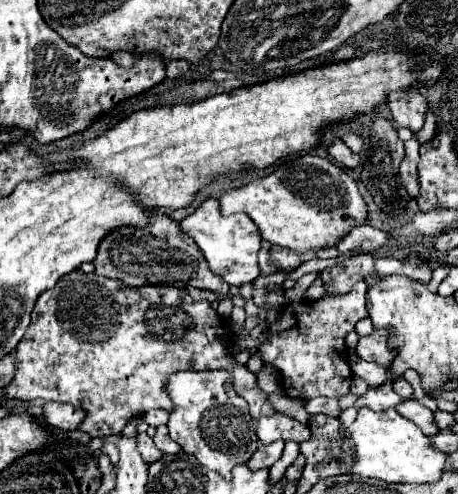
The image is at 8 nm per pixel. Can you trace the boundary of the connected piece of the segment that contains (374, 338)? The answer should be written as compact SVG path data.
M384 327L384 329L374 329L374 333L370 333L366 337L360 337L356 355L360 359L374 361L374 363L388 367L394 361L394 357L398 355L398 349L390 347L390 335L392 335L392 329Z

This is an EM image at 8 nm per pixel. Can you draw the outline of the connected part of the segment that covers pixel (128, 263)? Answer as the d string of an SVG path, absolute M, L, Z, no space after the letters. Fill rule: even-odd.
M158 211L148 213L148 225L134 227L124 225L112 229L98 245L98 255L94 259L96 271L102 277L118 279L128 287L142 287L142 285L170 285L170 287L198 287L216 291L220 295L226 295L230 285L222 281L222 277L210 273L208 263L204 259L204 253L198 249L198 245L182 233L180 225L172 221L168 215L162 215Z

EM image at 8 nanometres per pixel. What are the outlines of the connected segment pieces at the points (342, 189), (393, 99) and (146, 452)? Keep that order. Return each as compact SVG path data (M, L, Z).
M312 153L284 161L270 175L228 189L218 197L218 203L222 215L242 211L256 223L262 239L272 245L286 245L298 253L332 247L354 225L362 225L366 219L366 205L356 181L340 165Z
M398 89L390 91L388 97L390 111L394 117L394 123L398 127L408 127L412 131L420 131L424 125L424 113L426 113L426 99L420 95L418 89Z
M140 433L136 437L136 441L138 441L138 451L140 451L140 455L144 457L146 463L154 463L154 461L158 461L162 457L162 453L156 449L156 445L154 445L154 441L152 441L152 437L148 433Z

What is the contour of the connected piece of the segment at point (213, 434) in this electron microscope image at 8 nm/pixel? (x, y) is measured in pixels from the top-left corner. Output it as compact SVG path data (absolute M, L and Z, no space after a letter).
M226 369L178 371L168 379L166 389L174 405L168 421L170 437L184 453L194 455L208 469L230 477L232 467L246 463L258 449L258 437L254 437L256 423L248 413L246 401L234 391L232 375Z

